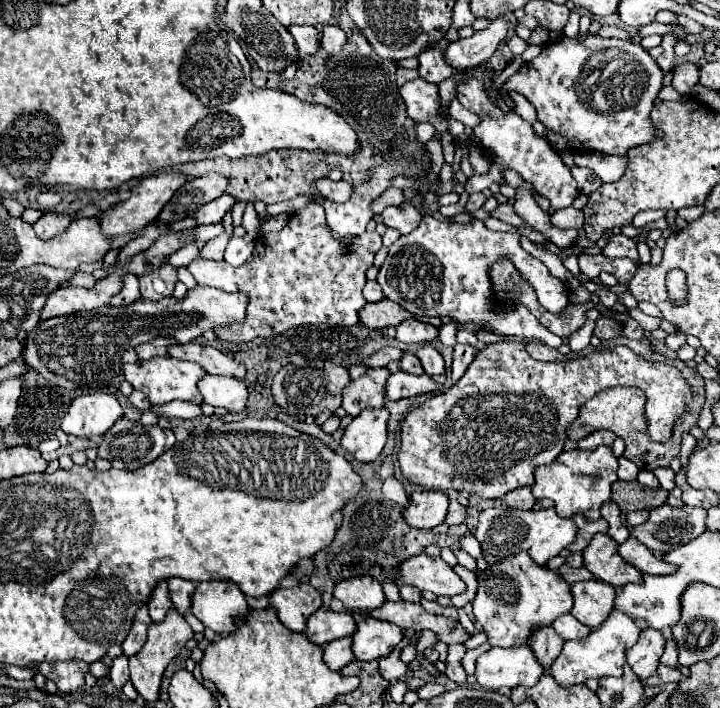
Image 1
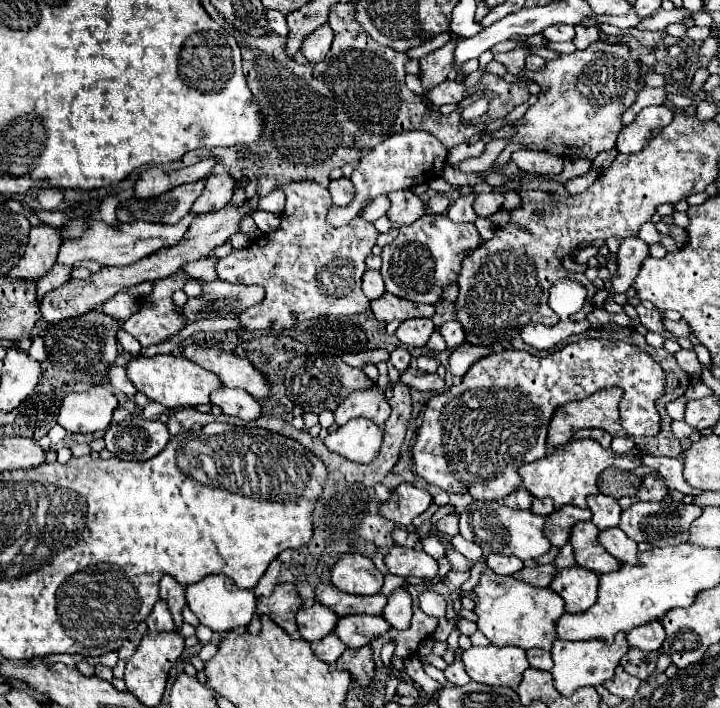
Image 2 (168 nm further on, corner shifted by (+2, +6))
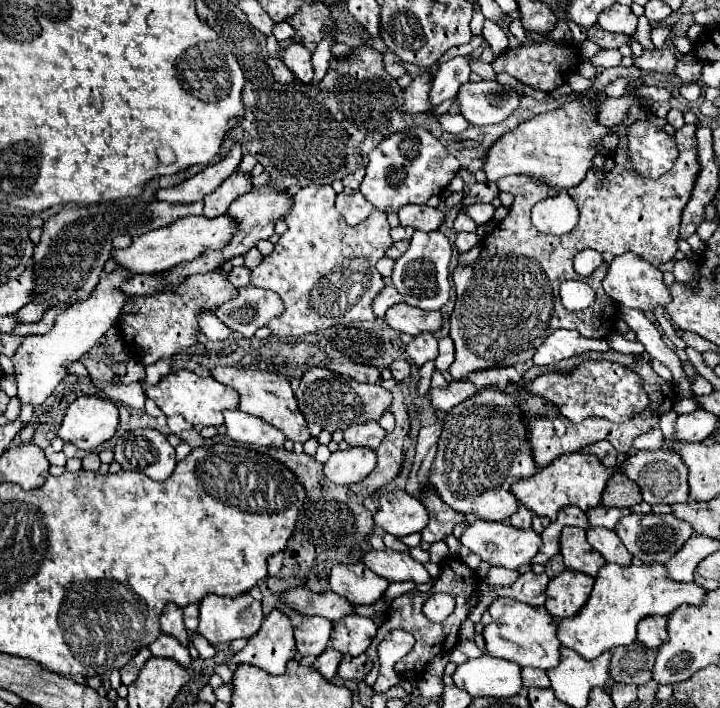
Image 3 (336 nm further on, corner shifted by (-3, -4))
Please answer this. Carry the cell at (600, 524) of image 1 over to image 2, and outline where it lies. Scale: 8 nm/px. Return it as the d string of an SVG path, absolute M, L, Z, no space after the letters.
M563 506L561 510L555 510L553 514L549 514L547 520L547 530L545 534L549 536L553 546L565 546L569 540L569 530L573 528L573 524L577 522L585 522L591 520L591 512L577 508L577 506Z

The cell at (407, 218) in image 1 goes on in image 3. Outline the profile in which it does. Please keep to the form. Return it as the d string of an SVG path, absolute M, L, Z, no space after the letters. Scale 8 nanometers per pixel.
M418 204L402 206L398 216L400 216L402 226L412 226L422 232L438 230L444 224L444 212L438 208L430 208L426 204L424 206L418 206Z

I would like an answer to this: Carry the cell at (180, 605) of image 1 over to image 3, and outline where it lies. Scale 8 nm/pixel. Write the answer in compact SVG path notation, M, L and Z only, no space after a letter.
M166 604L164 612L160 616L160 624L162 624L164 634L174 636L174 638L178 638L178 642L182 642L182 646L188 646L188 632L182 622L182 610L176 604Z

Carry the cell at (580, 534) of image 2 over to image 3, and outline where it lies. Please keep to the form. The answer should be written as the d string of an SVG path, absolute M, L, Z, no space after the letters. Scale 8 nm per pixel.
M564 526L560 536L560 554L568 570L586 572L590 576L596 576L598 568L604 564L604 558L588 544L586 532L574 526Z

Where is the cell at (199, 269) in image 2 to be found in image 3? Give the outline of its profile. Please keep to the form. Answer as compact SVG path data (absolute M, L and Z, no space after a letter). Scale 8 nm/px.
M246 266L234 268L234 270L230 272L230 282L232 282L236 288L248 286L248 284L250 284L250 268L246 268Z

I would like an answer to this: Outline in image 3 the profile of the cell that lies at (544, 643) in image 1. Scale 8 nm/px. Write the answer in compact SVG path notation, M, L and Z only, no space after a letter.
M522 668L522 688L550 688L550 680L544 670Z

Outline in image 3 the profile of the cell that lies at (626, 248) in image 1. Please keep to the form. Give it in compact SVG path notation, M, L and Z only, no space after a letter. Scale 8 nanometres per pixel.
M622 254L610 262L610 268L602 280L604 292L614 298L620 306L636 308L640 312L652 312L654 308L664 308L670 302L670 292L662 282L662 272L650 266L636 254Z

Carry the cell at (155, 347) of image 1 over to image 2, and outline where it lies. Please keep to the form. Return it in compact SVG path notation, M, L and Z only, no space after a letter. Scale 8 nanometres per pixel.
M175 272L165 280L155 280L153 292L139 302L139 312L123 322L123 330L135 336L143 348L159 344L179 332L185 322L177 314L177 308L171 300L175 290L181 290L189 280L185 272Z

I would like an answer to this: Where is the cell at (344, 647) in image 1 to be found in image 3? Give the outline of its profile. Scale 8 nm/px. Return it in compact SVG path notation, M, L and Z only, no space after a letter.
M328 646L328 648L322 652L322 656L318 656L318 658L312 662L312 668L314 668L316 672L320 672L326 680L332 680L334 674L336 674L336 670L338 670L340 658L342 658L342 654L338 654L338 650L334 650L334 648Z

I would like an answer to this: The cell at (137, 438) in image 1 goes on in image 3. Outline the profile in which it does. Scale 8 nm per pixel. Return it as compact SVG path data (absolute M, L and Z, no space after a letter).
M152 428L124 432L114 446L114 458L124 470L144 472L156 482L170 478L176 466L176 452L166 436Z

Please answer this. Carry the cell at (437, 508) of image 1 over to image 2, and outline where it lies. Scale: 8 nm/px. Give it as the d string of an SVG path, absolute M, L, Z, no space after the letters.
M399 484L397 490L393 490L393 496L383 502L381 516L393 520L397 526L409 526L429 508L431 502L433 496L427 490L415 488L413 484Z

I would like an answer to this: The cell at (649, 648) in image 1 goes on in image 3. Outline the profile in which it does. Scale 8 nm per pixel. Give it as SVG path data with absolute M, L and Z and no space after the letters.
M642 618L638 622L638 640L648 648L658 648L666 642L666 620L668 618Z

